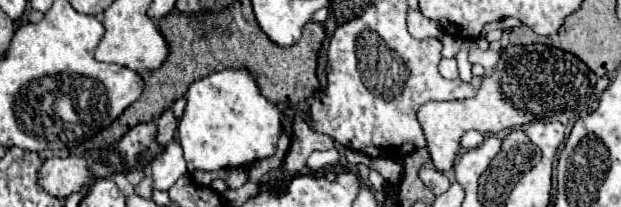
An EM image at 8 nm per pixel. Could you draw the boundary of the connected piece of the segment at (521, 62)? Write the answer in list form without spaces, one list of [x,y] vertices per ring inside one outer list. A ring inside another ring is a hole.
[[[545,44],[509,46],[491,76],[483,78],[473,98],[451,102],[427,102],[419,108],[417,120],[423,128],[429,156],[437,170],[447,172],[459,150],[459,140],[469,130],[497,134],[533,120],[559,120],[567,124],[587,114],[589,98],[595,94],[597,76],[573,54]]]

